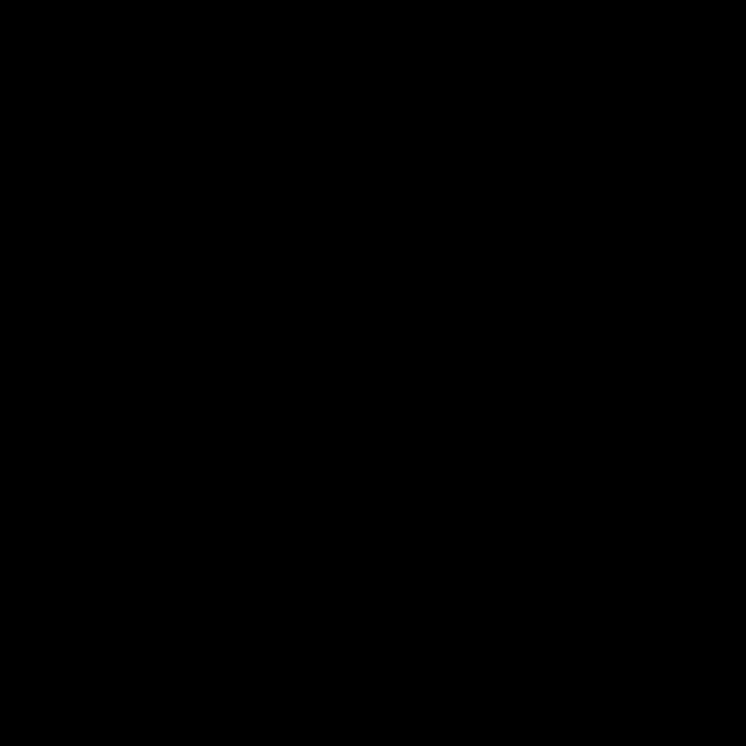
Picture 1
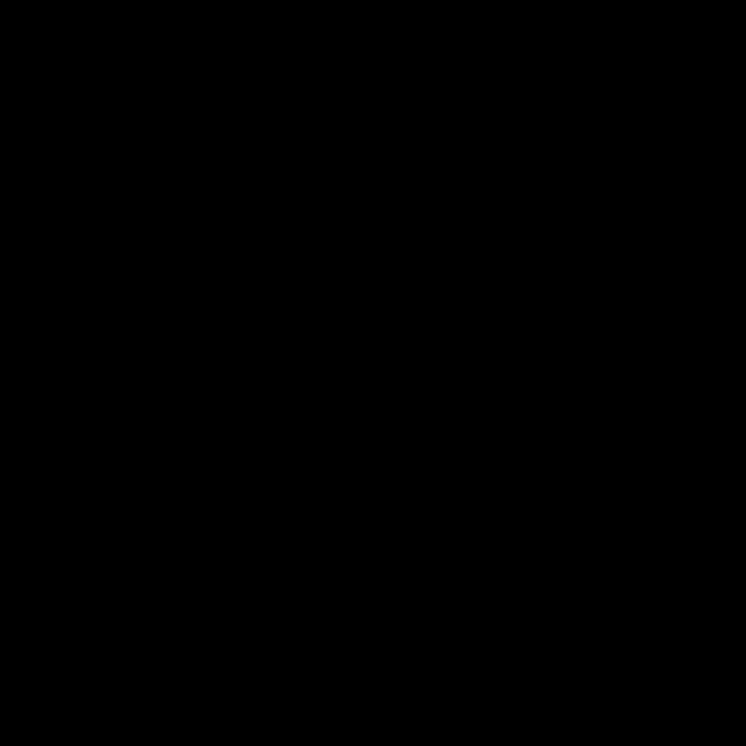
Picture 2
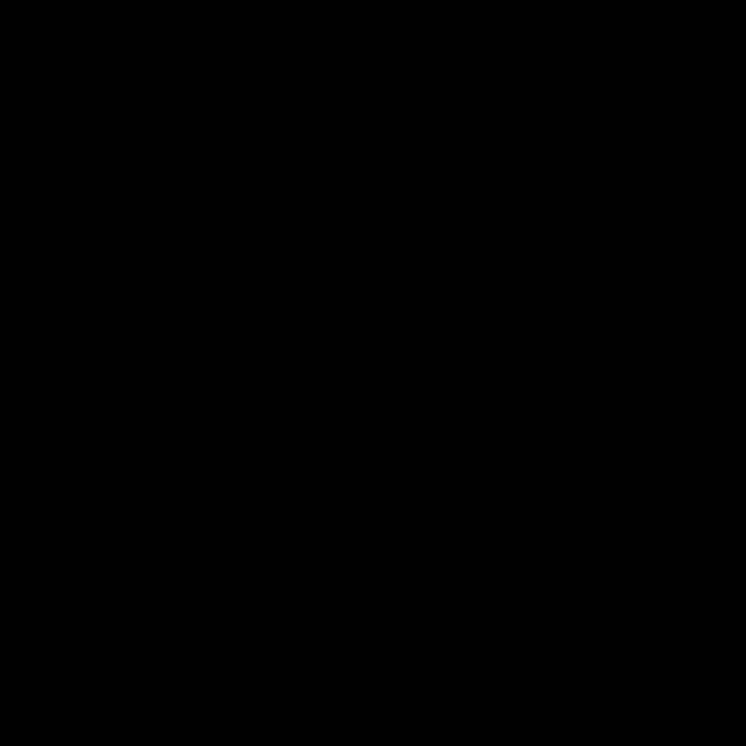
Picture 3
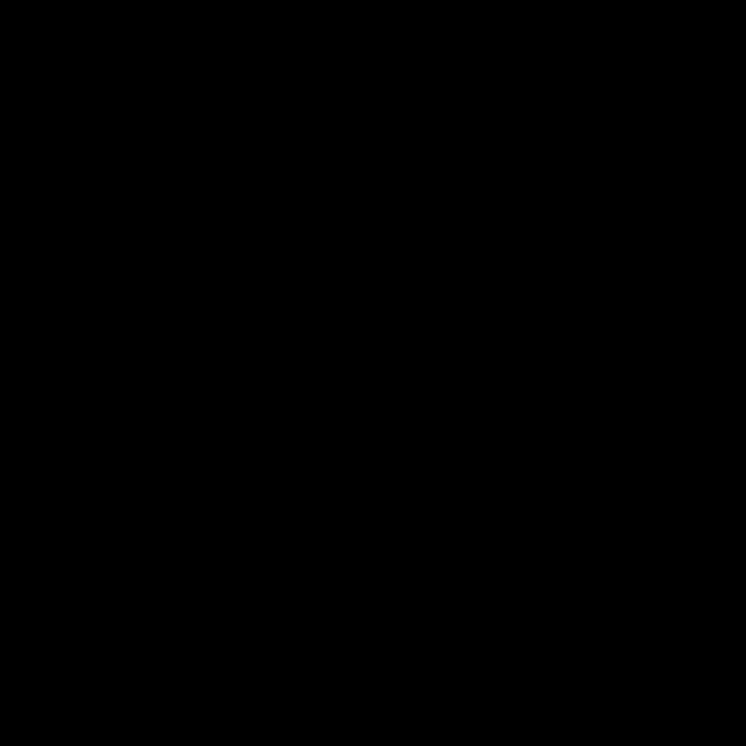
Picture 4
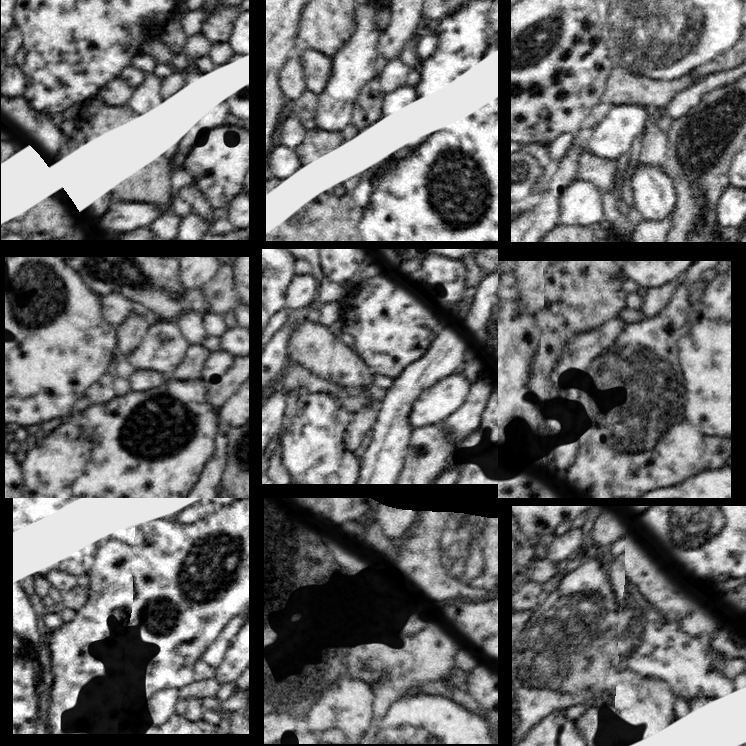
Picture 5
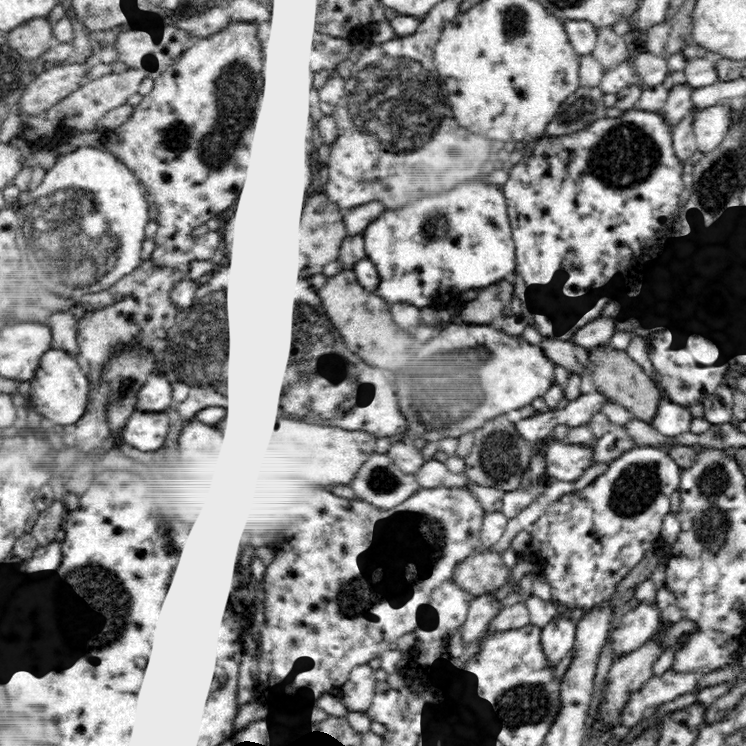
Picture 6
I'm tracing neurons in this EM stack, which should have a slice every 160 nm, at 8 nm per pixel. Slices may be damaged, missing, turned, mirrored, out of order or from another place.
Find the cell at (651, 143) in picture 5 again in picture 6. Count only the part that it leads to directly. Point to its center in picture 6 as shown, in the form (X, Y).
(63, 325)

